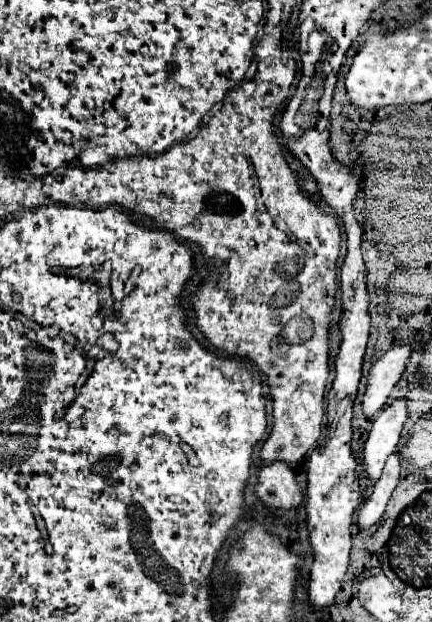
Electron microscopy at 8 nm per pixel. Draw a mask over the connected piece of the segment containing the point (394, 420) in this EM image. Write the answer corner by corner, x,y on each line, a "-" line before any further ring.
401,399
389,403
373,421
363,451
363,465
371,481
377,481
381,477
387,457
395,451
399,443
405,421
407,421
407,405

